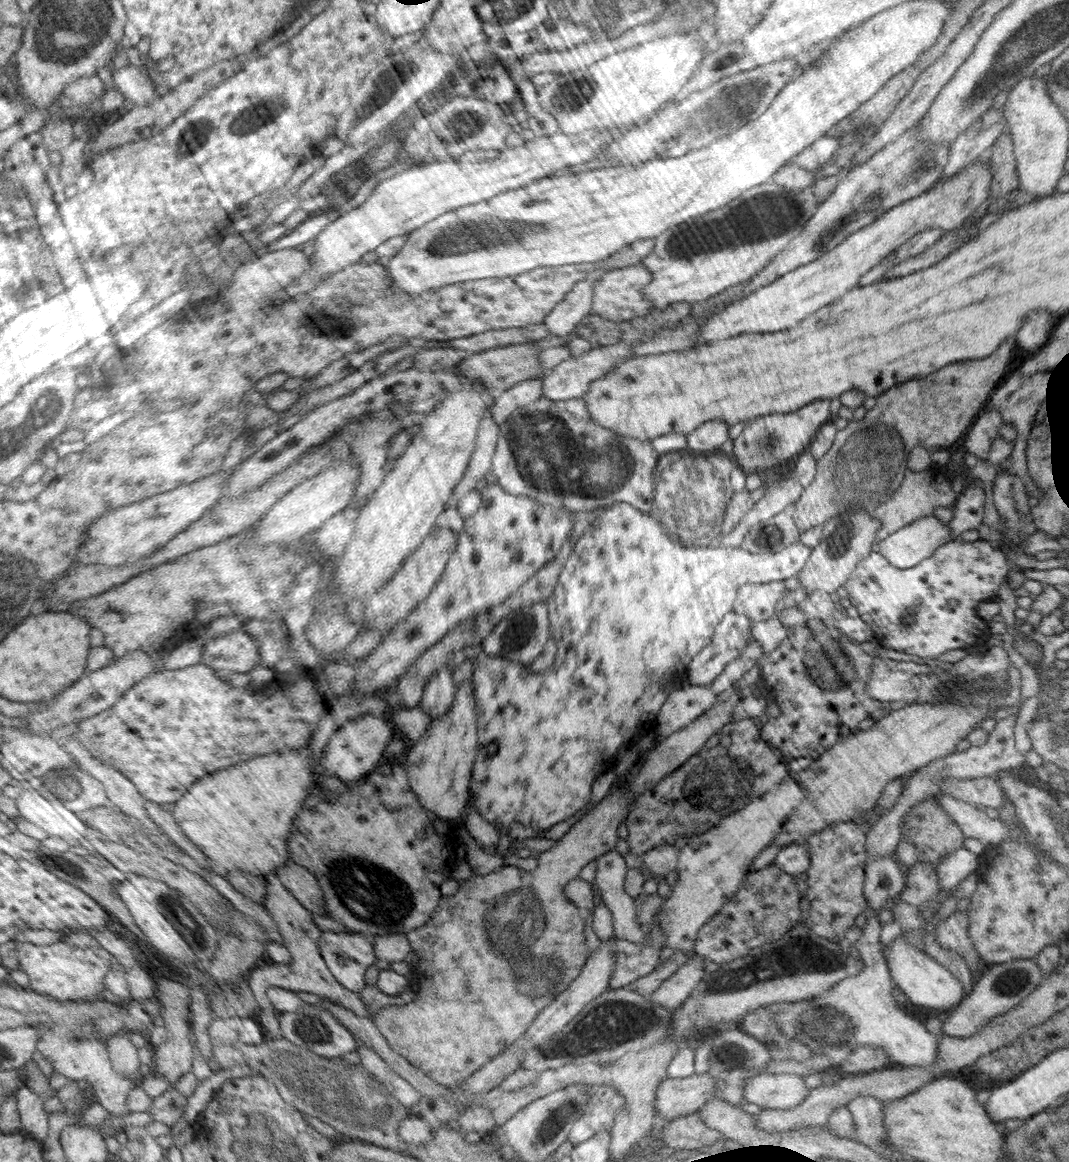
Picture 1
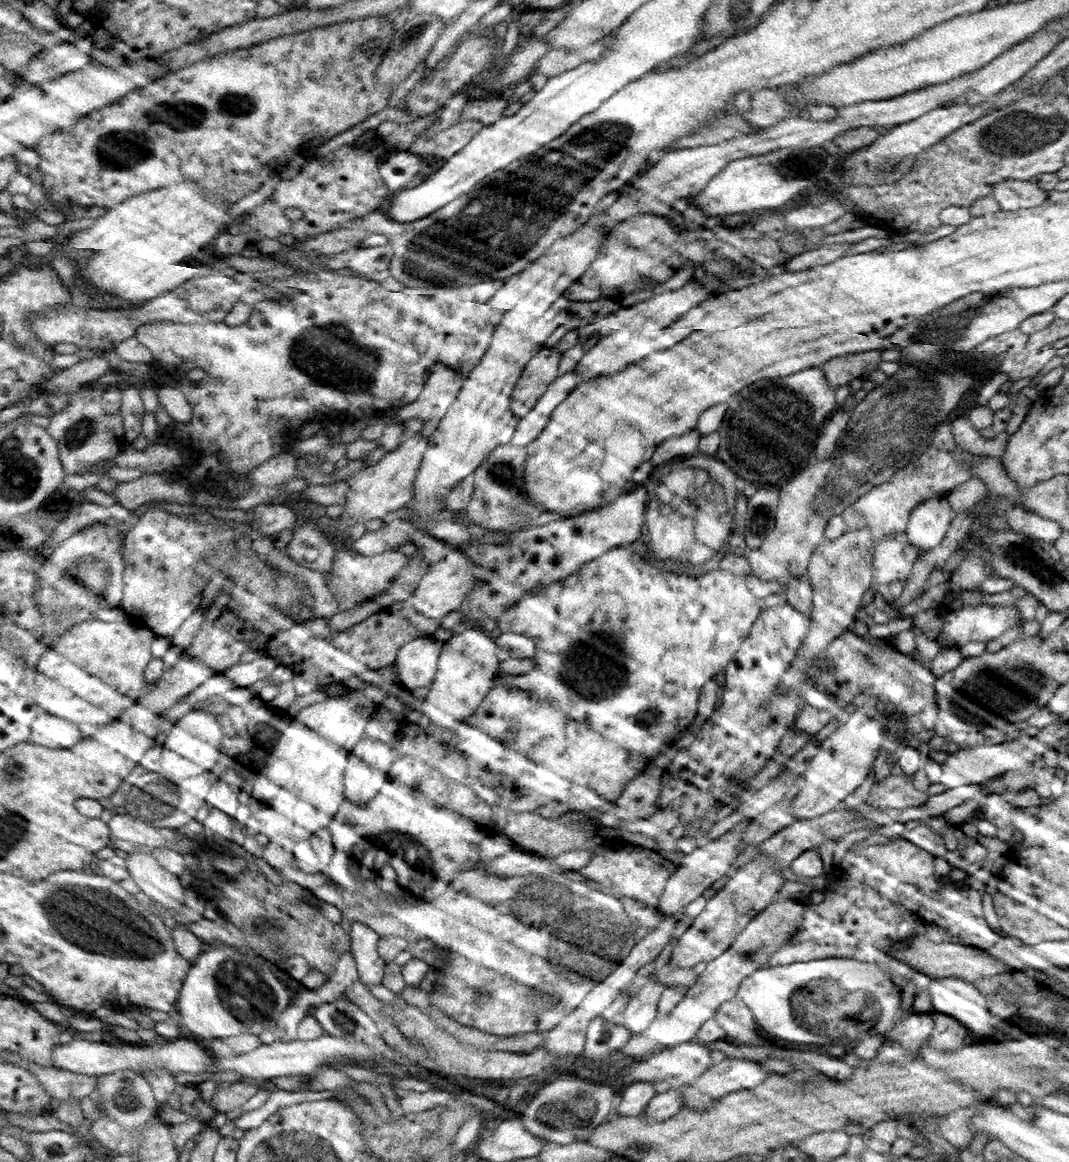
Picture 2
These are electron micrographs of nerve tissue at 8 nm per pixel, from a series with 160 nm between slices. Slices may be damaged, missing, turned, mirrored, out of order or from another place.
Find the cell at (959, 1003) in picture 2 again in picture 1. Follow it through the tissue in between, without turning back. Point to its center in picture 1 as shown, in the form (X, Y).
(925, 983)

